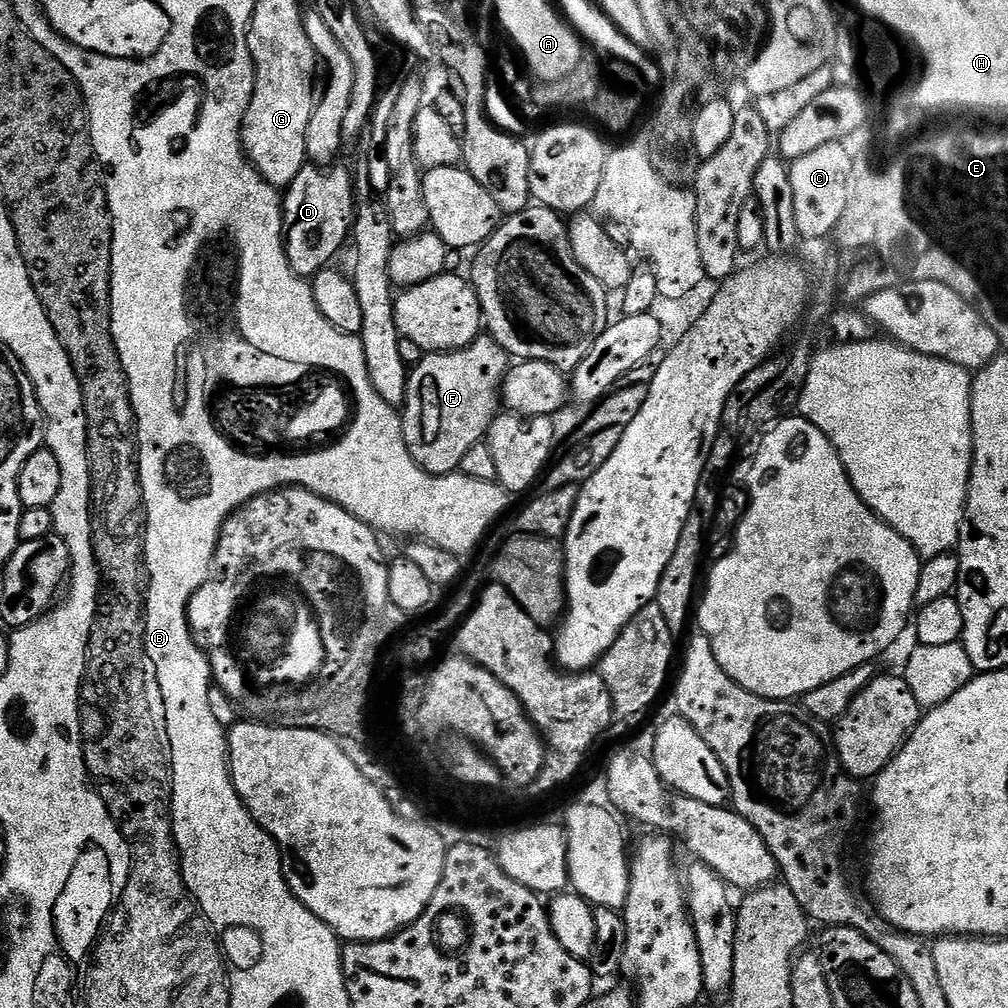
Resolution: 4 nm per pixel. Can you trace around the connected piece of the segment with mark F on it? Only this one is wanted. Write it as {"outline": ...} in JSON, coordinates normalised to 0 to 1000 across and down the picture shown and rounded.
{"outline":[[[483,331],[473,333],[471,339],[463,341],[461,345],[455,345],[453,349],[431,349],[422,352],[416,361],[408,366],[405,374],[405,389],[402,391],[402,397],[399,402],[399,416],[401,419],[401,438],[407,446],[407,450],[411,454],[411,458],[417,464],[423,465],[427,472],[443,472],[451,469],[456,463],[462,446],[466,446],[466,442],[477,439],[484,432],[484,424],[488,422],[489,417],[494,412],[494,406],[498,401],[498,386],[500,383],[500,375],[504,372],[506,364],[506,354],[502,347],[498,347],[498,343],[494,343],[489,339],[488,334]]]}

